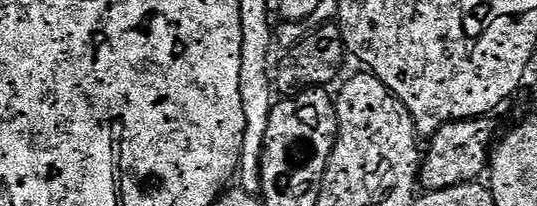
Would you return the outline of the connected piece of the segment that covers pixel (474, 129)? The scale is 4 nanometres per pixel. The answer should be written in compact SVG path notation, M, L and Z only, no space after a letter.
M477 117L470 121L451 121L430 134L431 146L426 146L421 157L418 184L424 190L457 187L470 181L478 182L479 177L488 172L489 162L496 144L495 125L487 117Z

